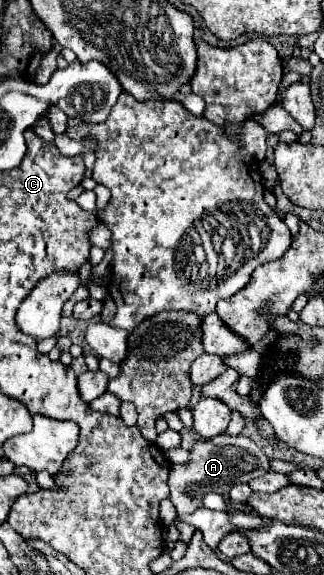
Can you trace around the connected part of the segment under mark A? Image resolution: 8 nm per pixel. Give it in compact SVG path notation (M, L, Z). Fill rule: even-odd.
M221 434L209 440L197 440L191 446L191 460L187 464L175 464L169 474L169 500L177 508L179 516L189 516L203 506L207 492L219 492L225 498L229 490L239 482L249 482L263 476L269 470L269 458L251 438Z

